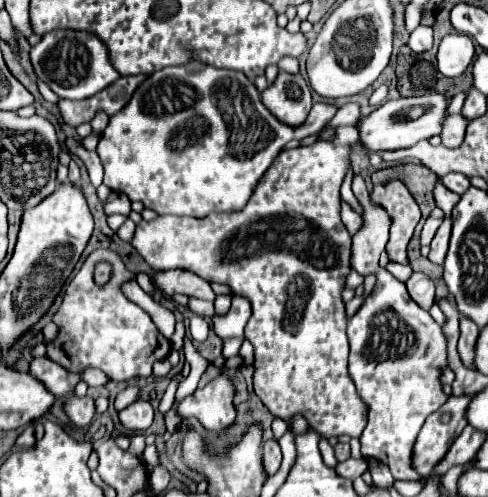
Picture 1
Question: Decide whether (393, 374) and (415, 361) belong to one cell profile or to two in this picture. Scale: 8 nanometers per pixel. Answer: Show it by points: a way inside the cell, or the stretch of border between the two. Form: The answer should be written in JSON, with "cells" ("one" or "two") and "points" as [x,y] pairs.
{"cells":"one","points":[[402,365]]}

